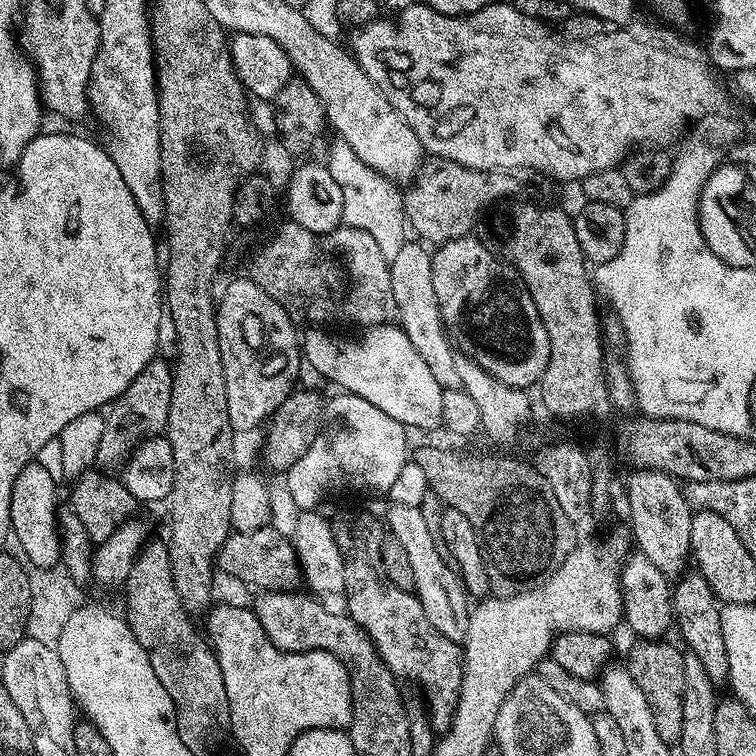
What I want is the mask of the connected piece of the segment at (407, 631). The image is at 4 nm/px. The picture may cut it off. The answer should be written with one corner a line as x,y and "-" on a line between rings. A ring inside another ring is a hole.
344,512
341,516
331,517
334,538
338,542
338,550
344,559
344,591
342,599
348,603
347,615
352,621
363,628
364,633
372,640
372,645
380,653
382,662
392,675
396,678
409,676
412,680
420,680
420,688
424,691
423,703
426,705
428,721
437,733
443,734
452,727
452,718
458,694
460,693
460,682
464,673
464,662
462,659
462,648
457,641
446,638
430,626
426,614
422,610
422,602
415,594
406,590
398,590
388,577
386,566
383,565
382,550
385,537
382,532
382,524
375,520
368,512

